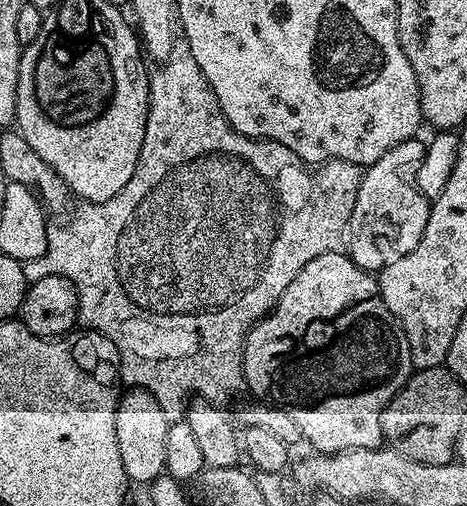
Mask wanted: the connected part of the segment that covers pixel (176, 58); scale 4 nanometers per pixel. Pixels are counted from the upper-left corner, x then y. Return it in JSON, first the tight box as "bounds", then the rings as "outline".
{"bounds":[24,37,361,421],"outline":[[[178,37],[174,41],[170,49],[170,57],[166,57],[160,64],[157,71],[151,72],[148,81],[148,120],[146,121],[146,137],[142,137],[142,153],[138,153],[138,165],[134,165],[134,177],[130,177],[130,181],[126,181],[126,185],[122,185],[122,189],[114,197],[110,197],[110,201],[102,201],[101,203],[85,203],[79,204],[80,208],[76,212],[71,212],[72,220],[65,227],[56,227],[56,225],[48,228],[48,248],[46,253],[42,253],[42,257],[38,257],[34,261],[24,264],[24,272],[29,281],[41,275],[64,275],[76,286],[76,300],[78,301],[78,319],[83,326],[90,331],[102,333],[108,340],[114,341],[114,345],[120,351],[119,368],[125,380],[129,379],[129,384],[137,387],[143,387],[145,391],[149,391],[158,401],[158,405],[162,405],[162,409],[167,413],[169,420],[176,421],[185,414],[186,404],[193,396],[209,401],[220,401],[223,395],[228,395],[231,391],[236,391],[239,387],[245,386],[244,381],[244,339],[248,335],[248,331],[257,321],[263,319],[265,315],[271,312],[276,302],[282,297],[282,293],[286,293],[286,289],[290,285],[290,281],[294,281],[294,277],[298,277],[298,273],[302,273],[302,269],[306,265],[310,265],[310,261],[314,261],[314,257],[322,257],[322,253],[330,253],[337,250],[345,242],[348,222],[352,216],[354,209],[354,201],[356,194],[360,188],[361,168],[355,163],[342,163],[333,161],[323,165],[309,166],[304,160],[299,159],[290,149],[286,149],[286,145],[278,145],[269,139],[251,139],[242,133],[235,131],[233,127],[226,121],[226,117],[222,113],[222,109],[218,105],[218,97],[214,97],[214,93],[210,89],[210,85],[206,81],[206,77],[202,73],[202,69],[198,69],[198,61],[194,61],[194,53],[190,53],[190,45],[183,37]]]}

